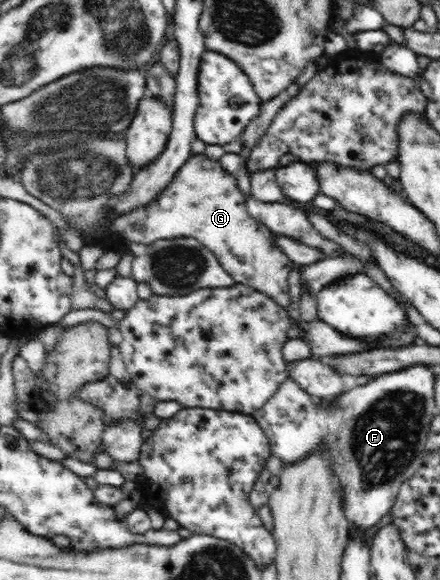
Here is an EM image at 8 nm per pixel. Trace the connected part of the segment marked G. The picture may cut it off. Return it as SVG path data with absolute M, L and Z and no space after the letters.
M116 134L111 138L99 138L99 136L95 140L89 138L79 144L71 144L61 152L47 152L47 154L37 152L27 156L27 161L20 171L20 184L33 196L59 211L65 221L80 235L84 244L99 246L104 250L122 250L125 242L150 245L162 239L191 237L217 257L220 265L231 275L235 283L251 286L265 293L282 307L290 305L288 278L295 264L276 245L276 238L279 235L249 215L246 198L239 189L235 174L225 172L219 161L211 160L204 153L192 155L179 168L179 172L169 182L169 186L143 208L137 208L131 214L123 214L110 220L108 199L127 193L137 172L128 160L126 149L126 139L117 138Z

